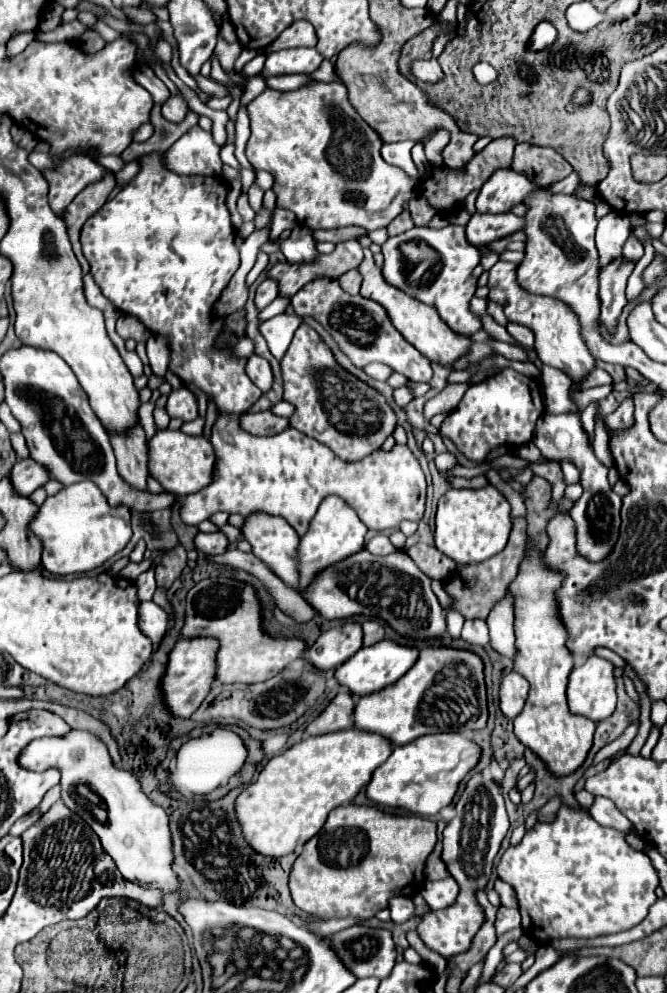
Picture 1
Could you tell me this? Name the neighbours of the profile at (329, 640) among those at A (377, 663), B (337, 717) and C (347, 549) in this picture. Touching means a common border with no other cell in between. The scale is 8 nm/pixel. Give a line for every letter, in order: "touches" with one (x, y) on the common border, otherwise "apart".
A: touches (347, 659)
B: apart
C: apart

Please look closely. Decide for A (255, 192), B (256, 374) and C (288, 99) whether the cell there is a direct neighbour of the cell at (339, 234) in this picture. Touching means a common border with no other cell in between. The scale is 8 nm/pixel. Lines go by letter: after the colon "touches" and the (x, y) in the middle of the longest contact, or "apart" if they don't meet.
A: apart
B: apart
C: touches (342, 227)

